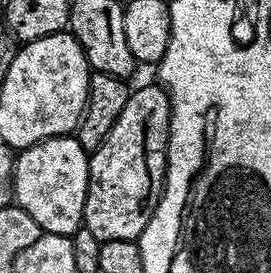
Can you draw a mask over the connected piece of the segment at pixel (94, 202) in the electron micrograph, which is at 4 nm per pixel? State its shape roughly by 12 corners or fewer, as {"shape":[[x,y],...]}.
{"shape":[[135,87],[89,153],[82,223],[137,241],[166,185],[170,96]]}

